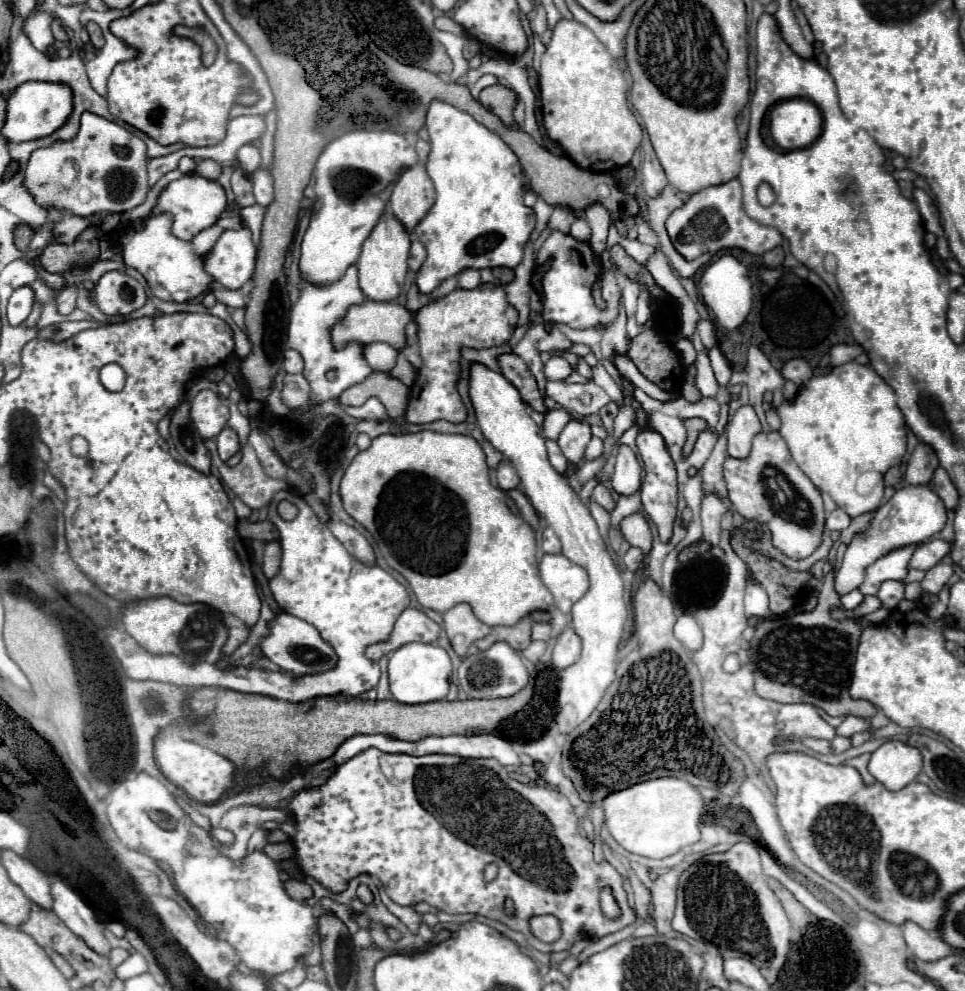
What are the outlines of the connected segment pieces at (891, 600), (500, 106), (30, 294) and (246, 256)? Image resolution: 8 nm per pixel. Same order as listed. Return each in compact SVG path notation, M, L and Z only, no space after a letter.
M889 580L885 584L881 584L879 594L877 594L883 602L883 608L893 610L905 596L905 582L897 582L897 580Z
M503 84L489 86L481 92L479 102L487 110L493 110L503 120L505 126L513 126L513 110L517 104L517 94L511 88L503 86Z
M29 286L17 288L17 290L11 294L9 306L7 306L9 324L13 324L13 326L23 324L23 322L27 320L27 316L31 314L33 302L35 302L35 292L33 292L33 288L29 288Z
M241 226L239 230L225 230L209 254L203 256L205 272L229 290L241 288L251 280L255 270L257 246L251 240L251 230Z

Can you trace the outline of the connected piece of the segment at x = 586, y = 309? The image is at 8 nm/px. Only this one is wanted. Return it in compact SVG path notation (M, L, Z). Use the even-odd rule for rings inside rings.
M553 232L545 244L539 250L537 256L539 264L545 266L543 278L541 278L541 292L545 294L545 314L543 320L549 324L569 324L571 328L591 328L591 326L607 326L613 322L619 314L617 302L621 296L621 290L617 286L617 270L605 272L601 264L595 262L595 256L589 248L589 244L579 242L563 232ZM595 282L603 282L603 298L607 300L605 310L597 310L593 304L591 288Z

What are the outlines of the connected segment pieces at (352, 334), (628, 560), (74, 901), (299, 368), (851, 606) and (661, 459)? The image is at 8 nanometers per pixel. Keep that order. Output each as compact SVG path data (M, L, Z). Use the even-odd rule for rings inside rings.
M367 300L361 306L353 306L349 308L345 320L341 320L341 324L337 324L331 334L333 334L333 344L335 348L345 346L351 340L369 344L369 342L387 342L393 348L401 350L405 346L405 312L409 312L407 308L403 308L397 302L373 302Z
M629 548L623 560L625 560L625 566L635 572L635 570L639 570L643 566L643 552L639 548Z
M63 880L53 882L51 898L53 898L55 914L67 924L69 930L81 936L95 952L101 952L101 954L111 952L109 942L103 936L103 928L97 926L95 912L81 900L81 896L71 886L67 886Z
M287 350L285 352L285 362L283 362L283 366L285 366L285 370L289 372L289 374L299 374L299 372L303 372L303 368L305 368L305 362L303 362L303 358L301 358L301 354L297 352L297 350Z
M853 590L853 592L849 592L849 594L845 594L845 596L841 596L841 604L847 608L847 610L855 610L855 608L859 608L861 604L863 604L863 594L859 592L859 590Z
M621 378L621 386L625 396L631 396L631 408L635 410L635 424L639 426L639 436L637 436L637 448L639 448L639 456L643 460L643 484L641 484L641 502L643 502L643 510L649 516L649 522L657 526L659 538L661 542L669 542L673 536L673 526L675 526L675 518L677 518L677 470L675 464L671 460L671 454L667 450L667 444L663 440L663 436L657 430L649 428L649 414L641 408L641 404L633 398L633 384L627 378Z

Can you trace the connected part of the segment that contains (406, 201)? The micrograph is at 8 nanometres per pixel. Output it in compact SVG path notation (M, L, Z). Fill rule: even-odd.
M415 164L405 168L395 180L389 208L405 224L405 228L411 230L433 206L433 196L433 182L429 180L425 166Z

